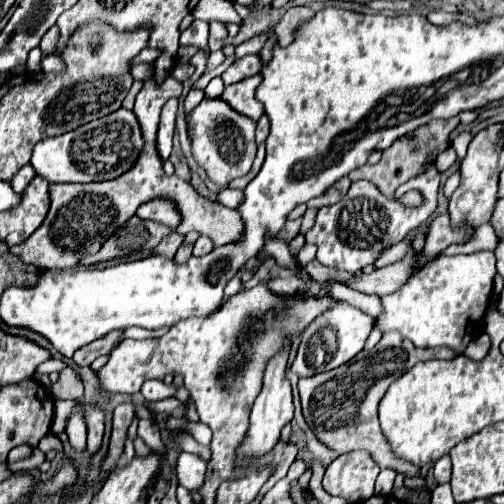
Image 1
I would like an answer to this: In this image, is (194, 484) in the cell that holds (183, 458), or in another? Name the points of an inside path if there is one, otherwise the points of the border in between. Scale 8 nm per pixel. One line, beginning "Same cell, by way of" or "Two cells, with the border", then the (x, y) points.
Same cell, by way of (189, 471)

